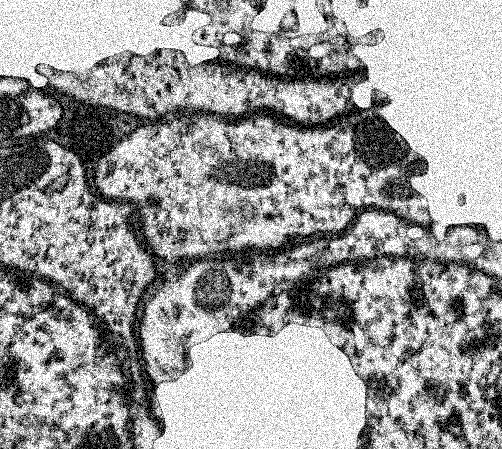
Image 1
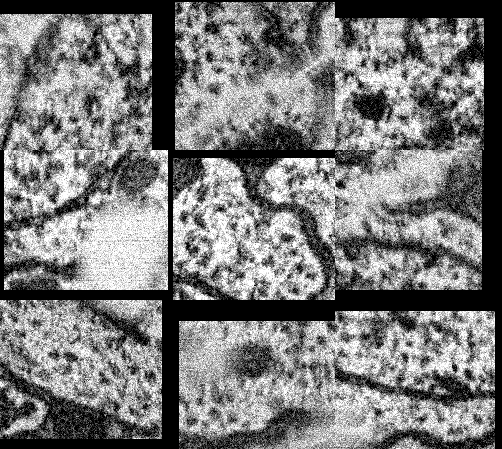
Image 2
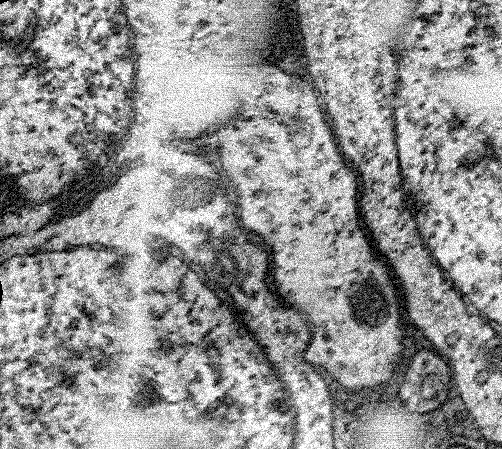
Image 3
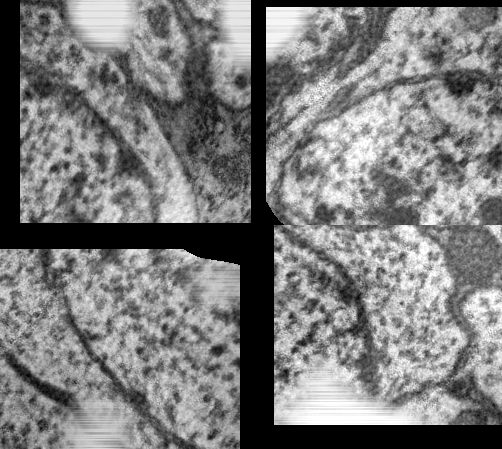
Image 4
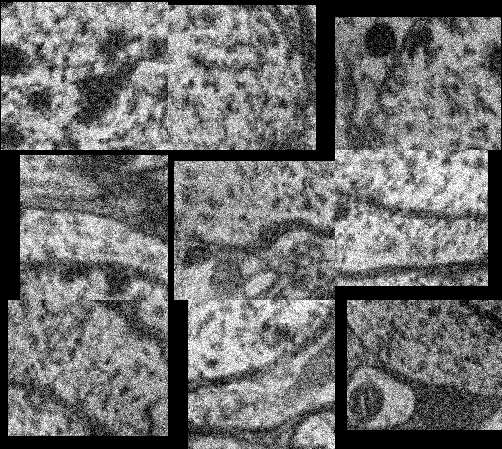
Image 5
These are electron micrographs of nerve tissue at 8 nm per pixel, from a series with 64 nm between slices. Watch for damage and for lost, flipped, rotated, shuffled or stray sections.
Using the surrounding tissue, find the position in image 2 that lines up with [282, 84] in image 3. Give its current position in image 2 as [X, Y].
[302, 163]

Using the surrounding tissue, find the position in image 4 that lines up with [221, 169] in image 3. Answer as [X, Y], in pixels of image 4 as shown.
[474, 401]

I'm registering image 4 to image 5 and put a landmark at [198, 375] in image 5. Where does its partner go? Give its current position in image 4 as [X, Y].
[171, 426]

